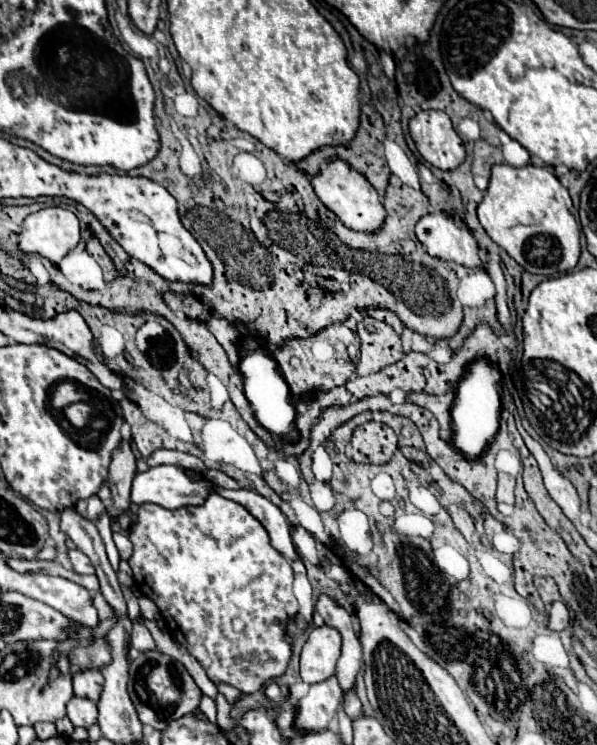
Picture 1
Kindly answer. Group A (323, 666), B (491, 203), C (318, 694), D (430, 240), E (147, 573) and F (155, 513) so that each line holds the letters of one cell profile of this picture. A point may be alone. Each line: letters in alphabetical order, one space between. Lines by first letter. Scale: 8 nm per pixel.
A
B
C
D
E F

